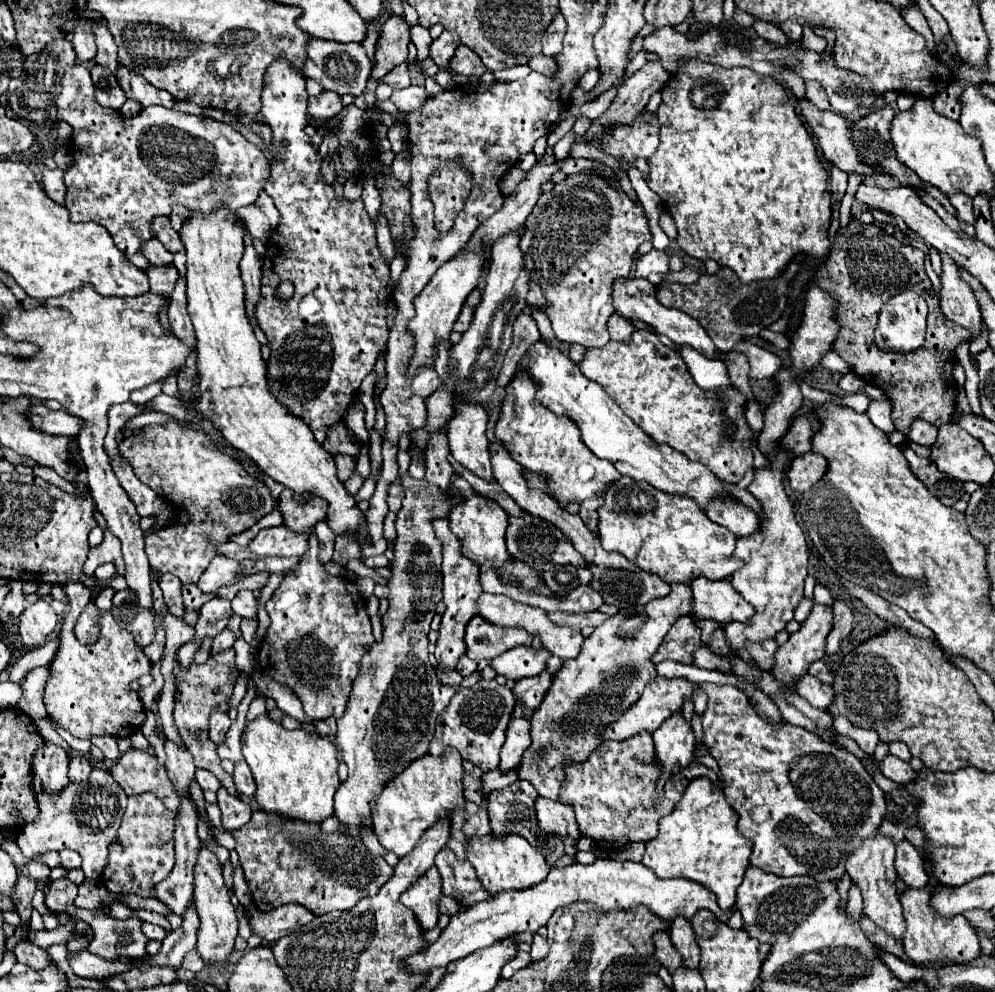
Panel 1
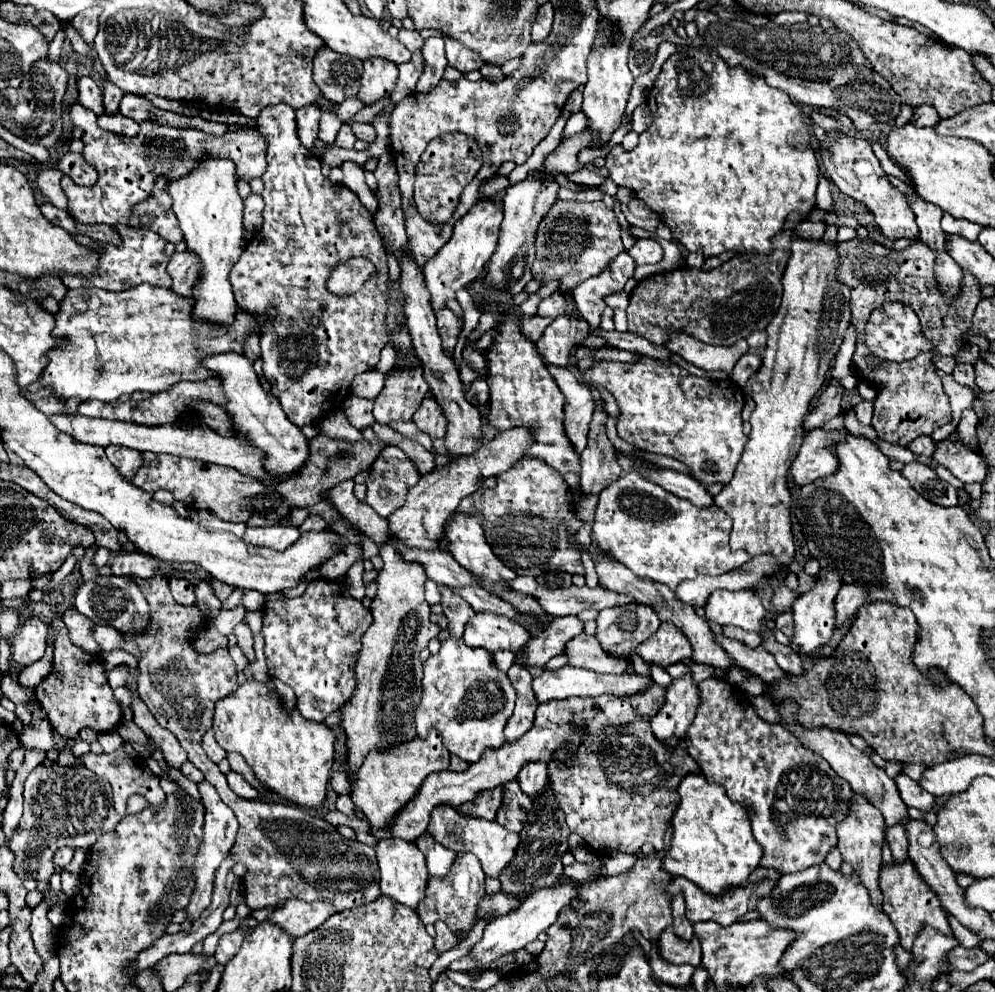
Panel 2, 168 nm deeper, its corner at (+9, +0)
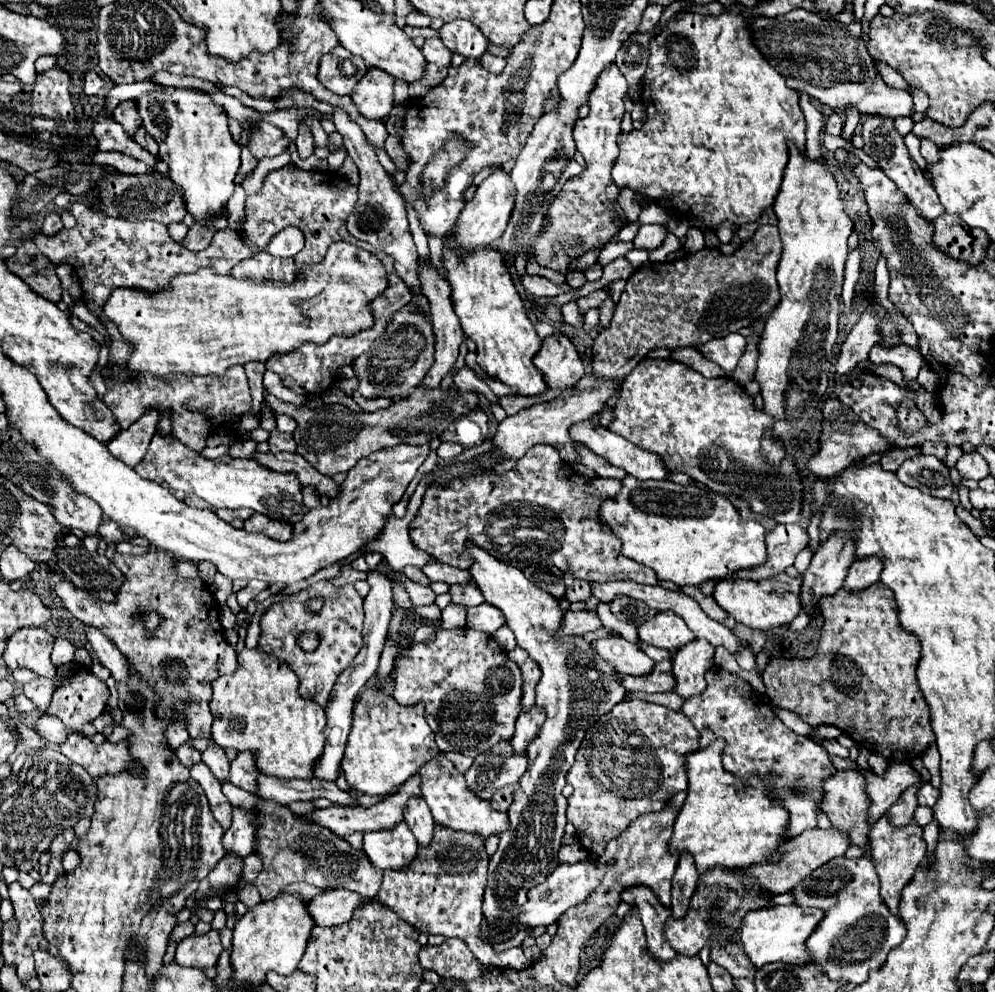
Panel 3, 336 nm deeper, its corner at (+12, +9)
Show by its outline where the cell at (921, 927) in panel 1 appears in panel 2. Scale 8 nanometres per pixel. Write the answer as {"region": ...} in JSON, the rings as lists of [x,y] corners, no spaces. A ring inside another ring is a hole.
{"region":[[[905,859],[905,861],[893,861],[891,865],[883,865],[879,885],[883,891],[883,909],[889,915],[895,929],[899,931],[903,949],[907,949],[907,951],[911,949],[913,939],[917,937],[917,931],[923,929],[925,925],[929,925],[941,933],[951,933],[951,927],[947,923],[945,911],[941,909],[939,901],[937,901],[937,895],[933,893],[933,889],[929,889],[929,885],[925,885],[921,881],[921,877],[917,877],[917,869],[913,869],[913,861]]]}

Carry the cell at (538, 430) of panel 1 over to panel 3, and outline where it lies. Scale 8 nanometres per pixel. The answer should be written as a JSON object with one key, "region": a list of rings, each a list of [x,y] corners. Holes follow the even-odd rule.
{"region":[[[482,248],[482,252],[474,252],[474,256],[466,256],[466,260],[458,260],[458,256],[446,256],[444,252],[444,266],[452,286],[452,304],[456,316],[460,318],[464,334],[478,346],[480,368],[502,384],[516,388],[520,396],[544,394],[548,384],[532,362],[542,340],[526,316],[524,302],[514,288],[512,276],[504,266],[500,252],[494,248]]]}

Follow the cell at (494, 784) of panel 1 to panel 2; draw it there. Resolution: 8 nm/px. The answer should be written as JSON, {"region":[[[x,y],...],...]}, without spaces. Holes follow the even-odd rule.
{"region":[[[651,683],[645,691],[631,695],[631,697],[617,697],[617,695],[599,695],[599,697],[569,697],[569,699],[553,699],[553,701],[545,701],[545,705],[537,707],[537,717],[533,727],[519,737],[513,743],[505,743],[499,749],[487,749],[481,759],[473,765],[469,765],[467,771],[463,773],[453,773],[453,771],[441,771],[441,773],[433,773],[429,775],[421,789],[417,791],[417,797],[413,797],[413,801],[409,801],[409,805],[405,809],[401,809],[397,821],[393,821],[393,829],[389,829],[389,833],[381,833],[379,829],[373,829],[371,825],[371,835],[377,839],[387,839],[391,837],[399,837],[405,841],[415,841],[419,835],[425,833],[427,823],[429,823],[429,815],[431,809],[437,805],[451,805],[451,807],[459,807],[465,801],[471,801],[481,789],[491,789],[497,785],[503,785],[507,781],[513,781],[519,773],[519,769],[529,763],[529,761],[549,761],[555,749],[561,749],[561,745],[567,745],[571,741],[571,733],[573,733],[573,723],[587,723],[589,731],[585,735],[585,741],[591,739],[593,735],[603,737],[603,727],[605,725],[623,725],[629,721],[635,721],[635,717],[641,719],[651,719],[663,705],[663,697],[665,697],[665,687],[659,687],[657,683]]]}

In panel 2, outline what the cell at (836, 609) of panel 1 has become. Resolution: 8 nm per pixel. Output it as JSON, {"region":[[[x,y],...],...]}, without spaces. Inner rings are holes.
{"region":[[[845,583],[839,589],[839,595],[835,599],[835,611],[837,611],[837,625],[847,621],[863,603],[869,601],[869,593],[853,583]]]}

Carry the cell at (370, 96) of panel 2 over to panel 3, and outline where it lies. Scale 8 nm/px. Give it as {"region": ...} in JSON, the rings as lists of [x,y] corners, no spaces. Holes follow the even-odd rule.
{"region":[[[368,68],[366,76],[358,82],[358,86],[352,92],[352,100],[360,114],[372,120],[380,120],[390,114],[394,104],[394,76],[388,72],[382,72],[380,68]]]}

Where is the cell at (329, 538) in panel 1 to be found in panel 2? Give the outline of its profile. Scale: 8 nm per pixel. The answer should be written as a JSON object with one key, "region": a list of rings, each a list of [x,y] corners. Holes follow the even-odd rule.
{"region":[[[311,513],[311,515],[303,521],[303,525],[299,527],[299,531],[301,531],[301,533],[307,533],[307,531],[323,531],[325,527],[327,527],[325,519],[323,519],[321,515],[317,515],[317,513]]]}

